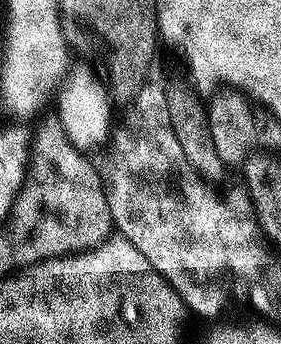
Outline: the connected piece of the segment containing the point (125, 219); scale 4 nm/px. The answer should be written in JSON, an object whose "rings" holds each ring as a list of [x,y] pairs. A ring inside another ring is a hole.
{"rings":[[[168,108],[127,109],[124,116],[126,119],[122,127],[113,131],[108,146],[110,167],[104,170],[106,199],[114,221],[113,229],[117,233],[119,230],[131,242],[127,243],[136,251],[137,257],[148,260],[155,272],[164,276],[167,284],[182,297],[187,311],[194,313],[195,310],[202,318],[214,318],[223,313],[224,307],[217,301],[217,286],[212,274],[236,261],[234,235],[238,232],[238,222],[234,219],[235,211],[221,211],[218,206],[222,199],[219,192],[210,187],[213,185],[198,173],[188,156],[184,156],[184,148],[180,148],[180,140],[174,131],[174,122],[168,116]]]}

